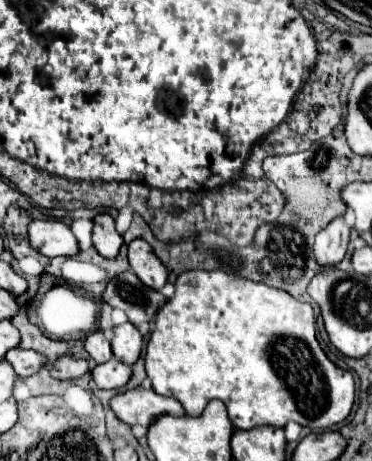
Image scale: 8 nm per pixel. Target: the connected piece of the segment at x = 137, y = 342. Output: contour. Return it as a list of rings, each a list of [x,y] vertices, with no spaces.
[[[126,322],[126,324],[114,328],[112,352],[114,352],[114,356],[120,362],[124,362],[128,366],[132,366],[140,358],[140,352],[142,352],[142,334],[138,332],[138,328],[134,324]]]

